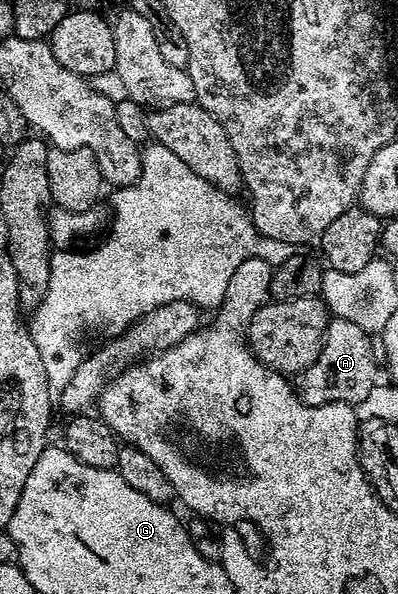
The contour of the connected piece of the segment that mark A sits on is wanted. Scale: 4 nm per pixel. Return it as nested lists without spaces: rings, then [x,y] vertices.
[[[331,318],[329,322],[327,322],[326,325],[326,336],[324,337],[324,341],[322,342],[322,348],[320,349],[320,353],[316,357],[316,361],[314,362],[311,367],[307,367],[304,372],[304,378],[306,378],[306,383],[310,387],[315,387],[318,391],[331,391],[333,398],[338,401],[359,401],[366,397],[368,395],[368,391],[374,387],[376,384],[376,380],[379,378],[378,375],[378,369],[380,373],[380,367],[378,364],[378,367],[376,364],[374,364],[374,351],[376,355],[376,347],[374,344],[374,347],[372,344],[370,344],[370,335],[368,332],[365,331],[364,328],[361,327],[360,324],[354,323],[355,320],[353,318],[348,319],[342,319],[342,318]]]

